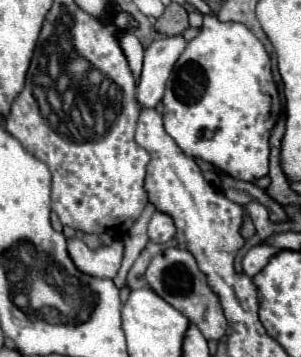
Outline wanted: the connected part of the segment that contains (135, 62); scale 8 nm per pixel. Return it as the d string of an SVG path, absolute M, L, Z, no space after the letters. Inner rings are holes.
M124 29L124 31L118 31L118 43L128 59L128 65L130 65L130 71L134 73L136 81L140 81L140 73L142 73L142 59L144 59L144 47L140 45L138 37L130 31L130 29Z

